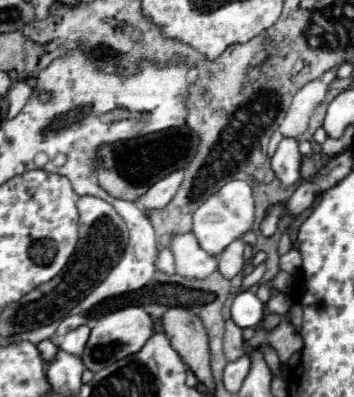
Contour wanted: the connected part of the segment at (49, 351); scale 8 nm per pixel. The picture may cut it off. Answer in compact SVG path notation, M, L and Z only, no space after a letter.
M43 340L39 346L39 352L41 352L41 358L45 360L45 362L51 362L51 360L55 360L55 352L59 352L59 348L51 342L51 340Z

